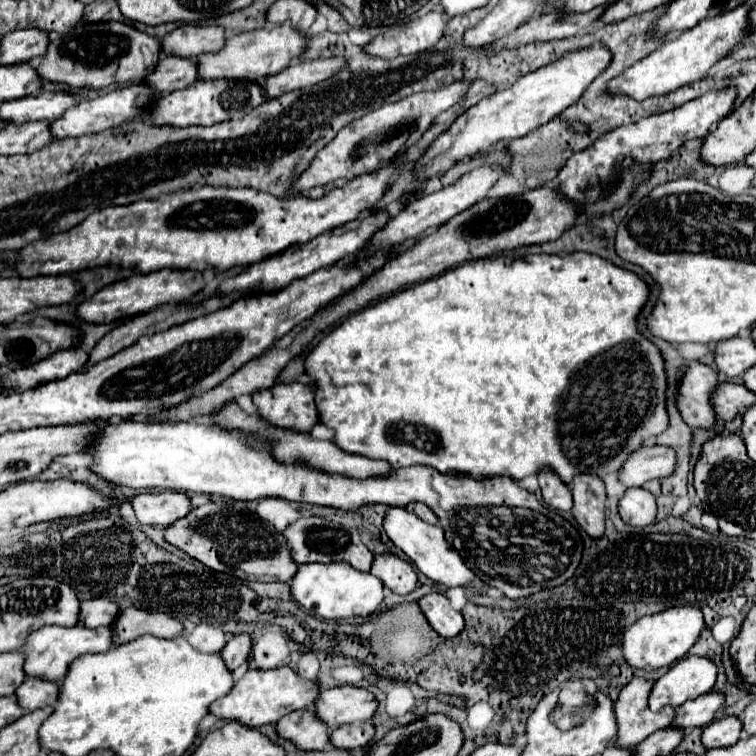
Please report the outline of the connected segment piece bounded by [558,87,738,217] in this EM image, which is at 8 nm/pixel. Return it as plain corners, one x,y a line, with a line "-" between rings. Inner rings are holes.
726,87
720,91
708,91
700,99
692,99
678,109
668,113
652,115
640,123
628,127
616,127
604,133
588,151
572,155
558,173
558,189
572,201
586,205
586,215
596,217
602,213
612,213
616,207
628,201
636,181
652,169
654,163
668,159
674,149
678,149
686,139
704,139
710,131
710,125
722,121
732,109
738,97
736,87
-
622,159
634,159
634,165
628,171
622,171

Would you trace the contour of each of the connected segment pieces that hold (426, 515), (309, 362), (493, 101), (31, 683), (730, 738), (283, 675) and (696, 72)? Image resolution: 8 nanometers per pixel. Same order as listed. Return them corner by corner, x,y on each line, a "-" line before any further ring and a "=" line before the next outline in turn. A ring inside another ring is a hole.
410,503
406,509
408,509
408,511
412,511
414,515
418,515
422,521
432,523
432,525
438,525
438,517
436,517
436,515
434,515
434,511
432,511
432,509
428,509
424,503
=
574,251
570,255
524,255
508,257
496,255
464,263
440,277
410,285
376,305
364,307
364,311
348,315
338,327
334,327
306,357
304,371
314,379
314,401
318,419
322,425
334,431
336,445
346,453
366,455
372,459
384,459
394,469
428,465
440,473
470,473
482,479
484,475
510,475
522,479
538,473
542,467
554,469
564,483
570,483
576,473
616,473
634,449
648,437
660,435
668,427
666,415
666,375
664,361
658,349
636,331
636,315
648,299
648,285
632,271
620,269
610,261
=
590,45
584,49
568,51
554,63
548,63
524,77
520,77
512,87
504,91
496,91
494,95
482,99
478,105
470,107
464,115
460,115
454,125
430,145
424,153
422,161
416,165
416,173
420,179
428,179
432,175
442,175
454,163
468,155
484,153
488,147
504,141
524,137
528,131
552,121
566,107
576,103
584,89
612,63
612,51
604,45
=
26,677
24,683
16,691
18,703
24,711
56,705
58,695
60,695
60,685
48,679
40,679
40,677
=
736,715
722,717
720,721
714,721
704,727
702,743
706,749
728,747
740,739
740,733
742,733
742,721
=
276,667
266,671
250,669
224,699
212,703
210,713
220,719
240,721
248,727
262,727
266,723
276,723
280,717
296,709
314,707
318,697
320,697
320,683
312,679
302,679
292,667
=
744,3
744,5
738,5
736,9
732,9
728,13
720,13
720,15
714,15
714,17
700,21
696,27
692,27
692,29
680,33
678,37
666,41
656,51
652,51
648,57
634,63
630,67
630,71
624,71
616,79
612,79
608,83
608,91
610,93
626,93
632,99
640,101
640,99
646,99
652,95
670,93
676,87
704,79
708,75
708,71
722,57
726,57
734,45
738,45
748,35
748,25
750,25
748,23
748,11
750,11
750,5

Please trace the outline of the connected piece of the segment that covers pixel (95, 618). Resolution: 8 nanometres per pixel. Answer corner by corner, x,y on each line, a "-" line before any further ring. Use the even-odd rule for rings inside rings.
92,599
84,601
80,607
80,623
86,627
110,627
120,613
120,607
108,599

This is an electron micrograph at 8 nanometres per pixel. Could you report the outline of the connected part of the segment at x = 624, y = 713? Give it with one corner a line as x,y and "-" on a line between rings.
634,677
618,695
616,721
618,721
618,747
636,747
648,735
666,729
676,717
674,707
664,707
658,713
650,711
648,695
654,681

